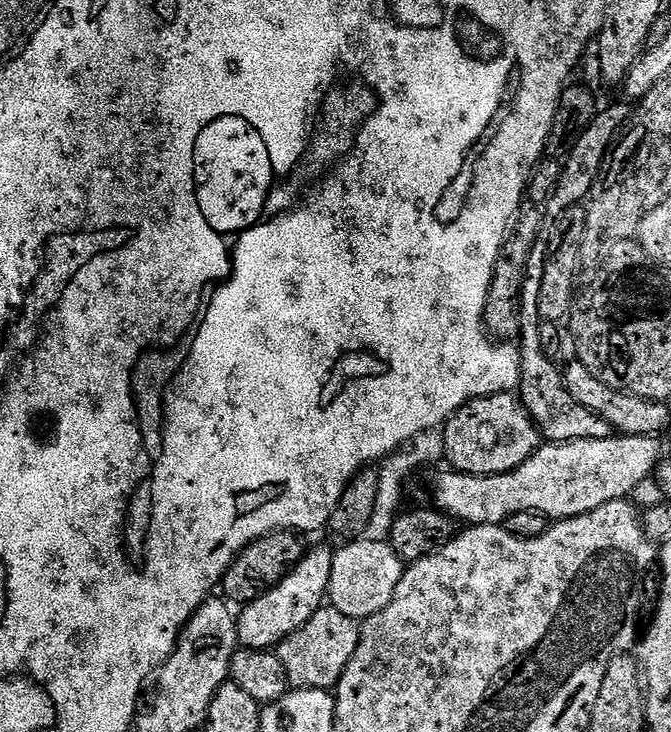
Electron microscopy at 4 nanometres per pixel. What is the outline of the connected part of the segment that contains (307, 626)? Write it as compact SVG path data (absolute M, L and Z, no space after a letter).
M335 610L327 611L313 611L295 632L289 634L278 645L280 667L284 671L285 681L293 689L310 687L335 689L336 683L340 681L352 660L354 650L360 641L361 625Z

